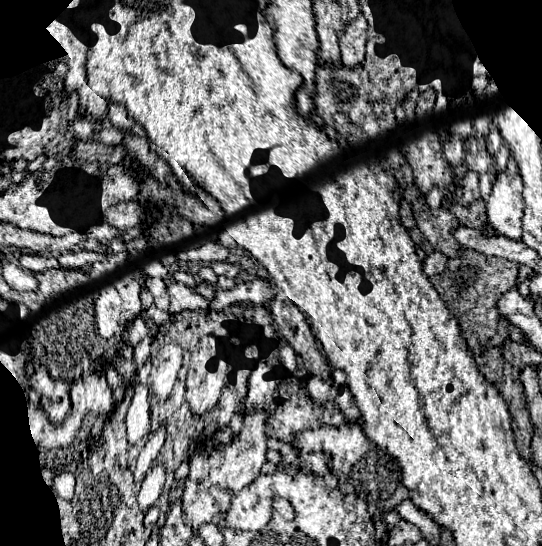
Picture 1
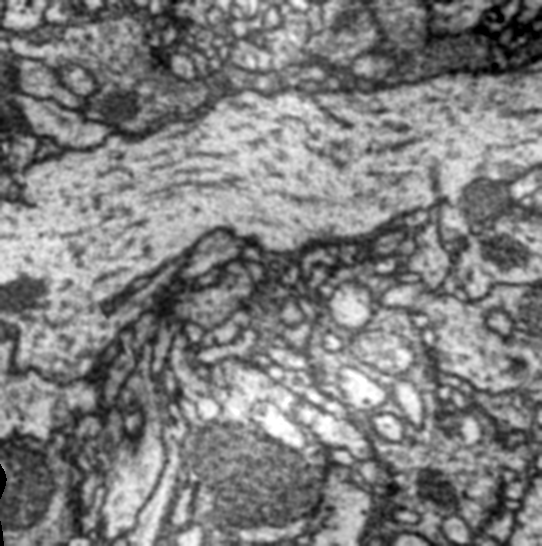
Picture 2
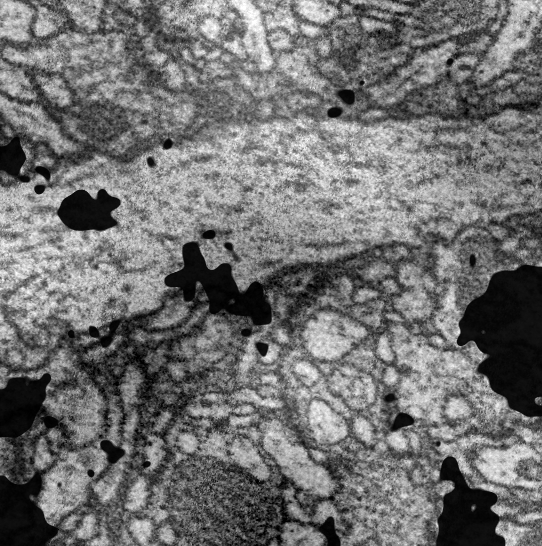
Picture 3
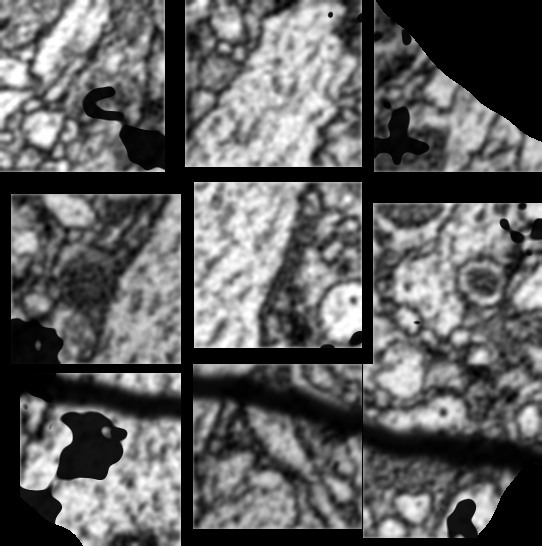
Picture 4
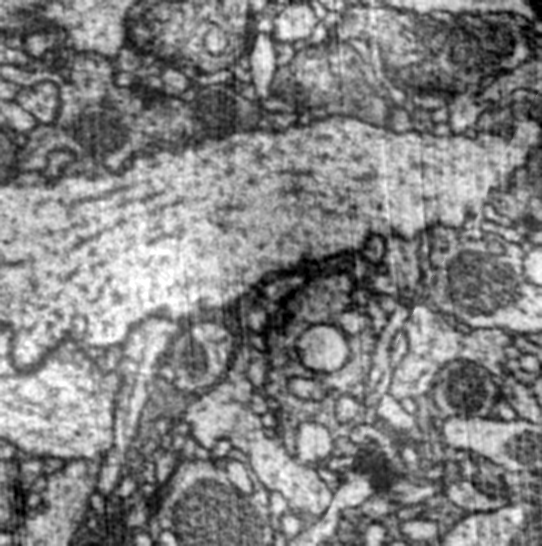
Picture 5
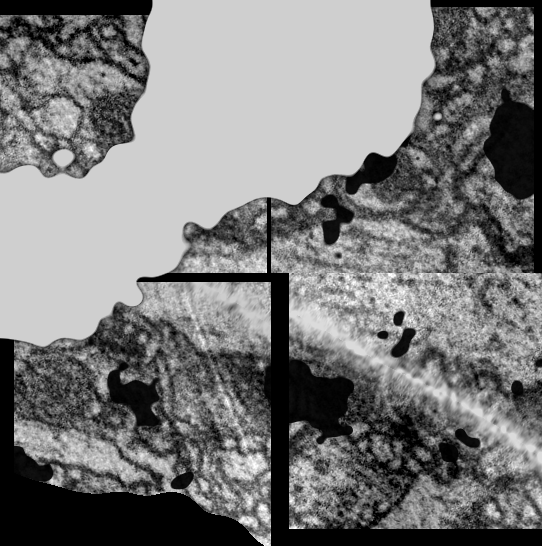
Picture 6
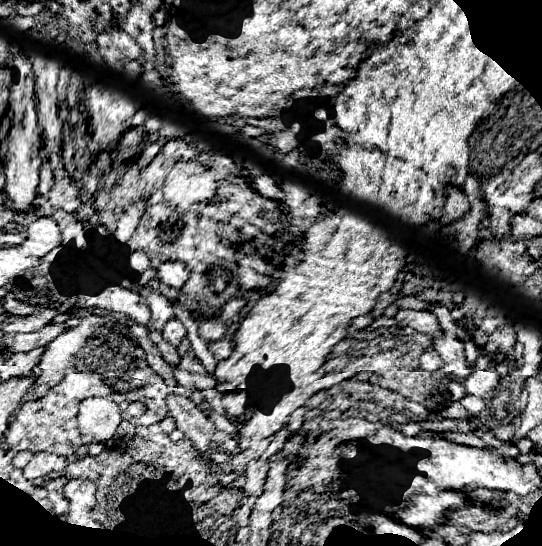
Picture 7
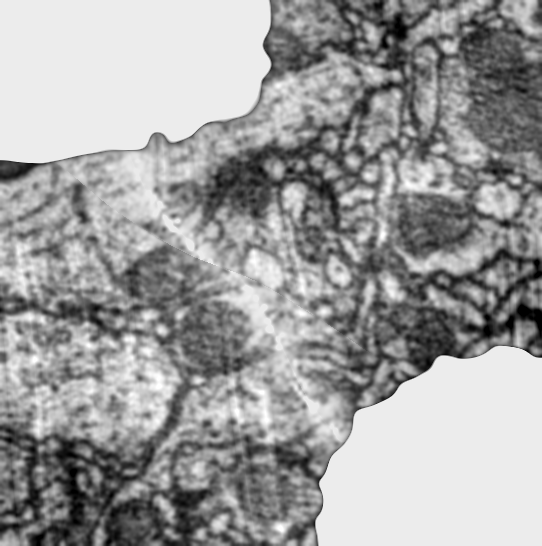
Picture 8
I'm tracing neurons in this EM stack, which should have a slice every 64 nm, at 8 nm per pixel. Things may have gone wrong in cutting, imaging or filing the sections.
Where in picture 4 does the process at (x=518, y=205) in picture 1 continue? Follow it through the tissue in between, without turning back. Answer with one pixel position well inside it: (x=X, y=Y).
(x=41, y=128)

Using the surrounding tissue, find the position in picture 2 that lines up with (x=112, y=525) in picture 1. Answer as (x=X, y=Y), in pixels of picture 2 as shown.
(x=457, y=478)

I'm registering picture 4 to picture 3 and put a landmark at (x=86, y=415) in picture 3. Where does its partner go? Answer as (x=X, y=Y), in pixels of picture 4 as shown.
(x=272, y=502)

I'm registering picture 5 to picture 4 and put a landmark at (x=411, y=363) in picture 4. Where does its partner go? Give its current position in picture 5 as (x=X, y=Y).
(x=344, y=417)

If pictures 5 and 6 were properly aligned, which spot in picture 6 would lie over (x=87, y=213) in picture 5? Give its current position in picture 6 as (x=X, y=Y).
(x=476, y=327)

